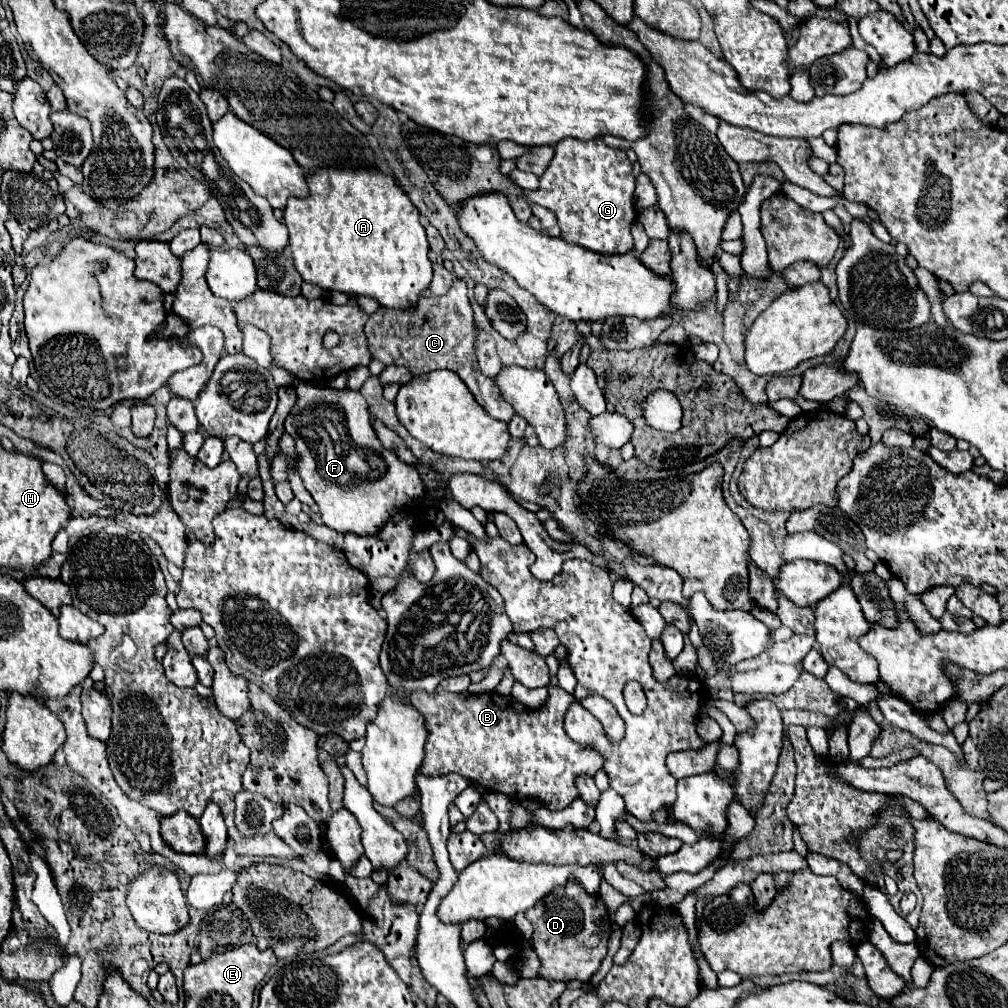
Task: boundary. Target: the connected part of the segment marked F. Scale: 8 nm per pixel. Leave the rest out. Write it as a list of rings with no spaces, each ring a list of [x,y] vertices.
[[[297,382],[295,390],[297,404],[285,420],[285,430],[295,438],[301,458],[299,476],[327,528],[341,534],[375,536],[393,514],[425,496],[419,472],[403,464],[377,440],[367,402],[359,392],[333,390],[311,382]]]

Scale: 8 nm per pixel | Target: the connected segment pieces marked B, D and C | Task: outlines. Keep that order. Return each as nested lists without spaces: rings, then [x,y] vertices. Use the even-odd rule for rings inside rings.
[[[559,686],[549,688],[549,696],[539,710],[525,708],[513,696],[499,696],[497,692],[483,692],[483,694],[451,694],[443,688],[431,696],[427,692],[413,692],[411,704],[423,714],[427,724],[427,748],[425,748],[425,762],[421,772],[427,776],[441,776],[447,772],[457,772],[467,780],[481,784],[489,792],[503,792],[513,800],[523,800],[527,796],[535,796],[551,810],[561,810],[579,798],[575,788],[575,776],[593,776],[603,766],[603,758],[585,746],[579,746],[569,740],[563,730],[563,718],[567,708],[575,702],[573,694],[567,694]]]
[[[575,882],[551,892],[547,898],[527,910],[525,916],[533,926],[529,944],[541,960],[539,976],[543,978],[563,982],[577,978],[587,982],[607,956],[607,940],[611,934],[607,908],[599,896],[587,894]]]
[[[455,278],[451,290],[443,296],[427,294],[419,300],[415,310],[375,310],[365,326],[365,336],[369,344],[369,352],[373,360],[383,364],[405,366],[413,376],[423,376],[431,370],[447,368],[461,376],[467,384],[475,400],[497,420],[509,422],[515,414],[513,408],[499,396],[499,386],[495,378],[485,376],[475,360],[475,342],[477,342],[477,324],[473,318],[473,310],[467,298],[467,286],[463,280]]]

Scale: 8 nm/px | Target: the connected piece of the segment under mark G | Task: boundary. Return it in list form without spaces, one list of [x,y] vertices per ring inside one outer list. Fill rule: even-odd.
[[[601,138],[595,140],[563,140],[555,148],[555,158],[551,160],[545,174],[539,178],[541,186],[537,192],[529,192],[529,202],[541,204],[547,210],[551,210],[557,216],[557,226],[561,228],[561,238],[565,242],[583,246],[587,250],[599,252],[599,254],[625,254],[633,250],[633,238],[631,238],[631,222],[635,218],[635,176],[633,176],[633,164],[627,158],[625,150],[609,148]]]

